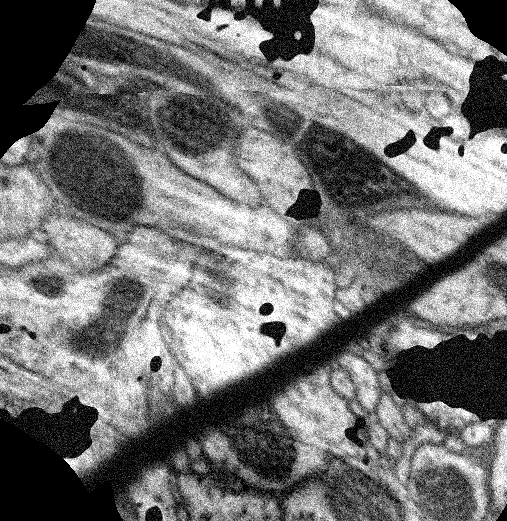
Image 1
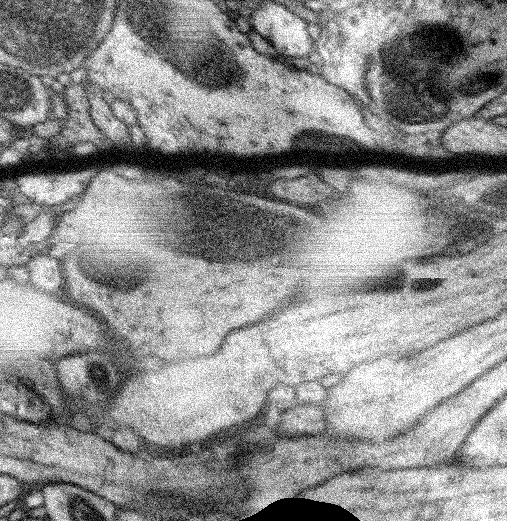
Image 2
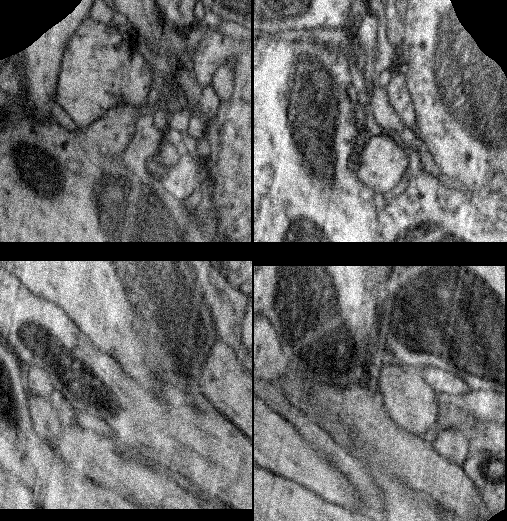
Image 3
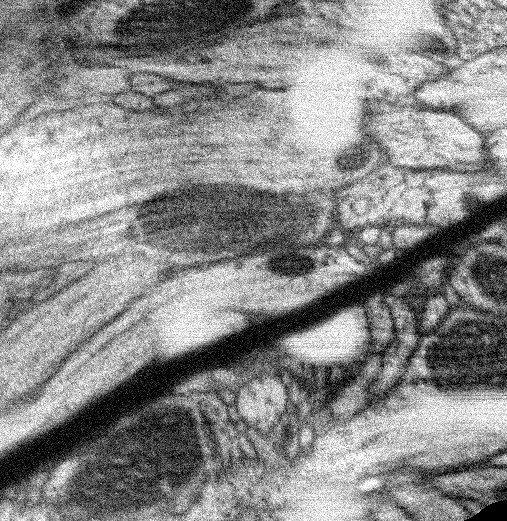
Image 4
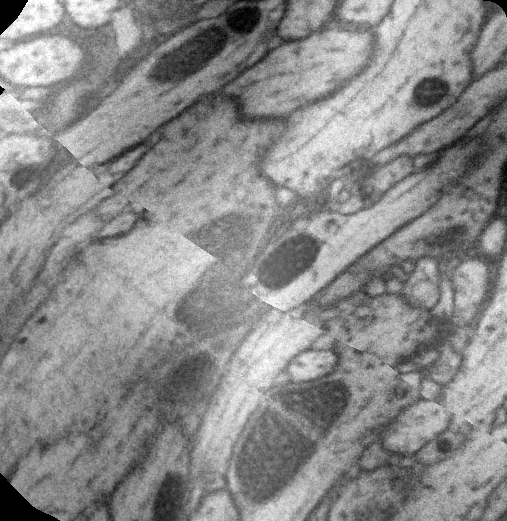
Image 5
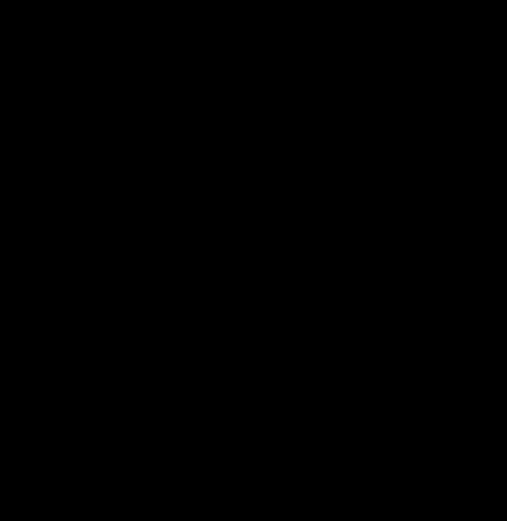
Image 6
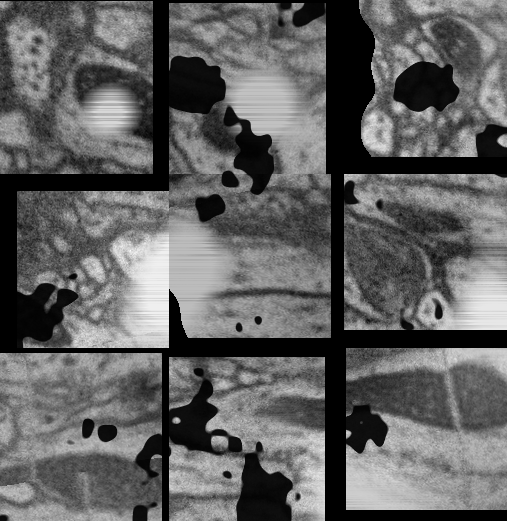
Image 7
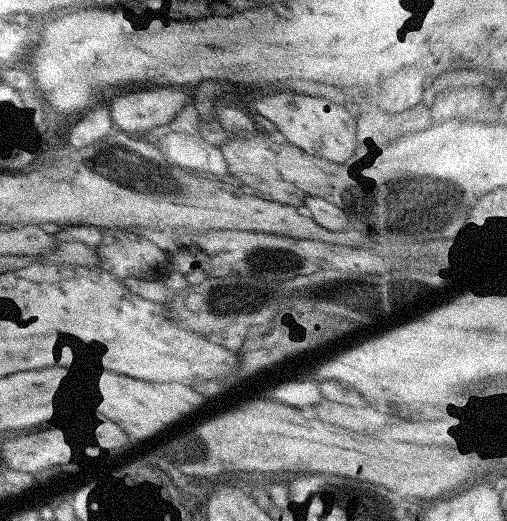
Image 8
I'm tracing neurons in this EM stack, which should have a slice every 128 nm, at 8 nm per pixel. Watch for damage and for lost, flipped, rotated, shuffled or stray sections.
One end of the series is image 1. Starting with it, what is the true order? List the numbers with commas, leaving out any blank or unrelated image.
1, 2, 3, 4, 5, 8, 7

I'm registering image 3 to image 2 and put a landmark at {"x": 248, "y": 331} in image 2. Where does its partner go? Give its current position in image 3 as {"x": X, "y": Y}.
{"x": 62, "y": 307}

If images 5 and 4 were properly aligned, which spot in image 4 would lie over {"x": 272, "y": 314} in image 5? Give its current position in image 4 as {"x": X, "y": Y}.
{"x": 229, "y": 262}

